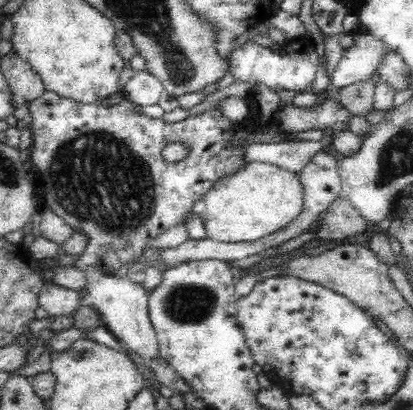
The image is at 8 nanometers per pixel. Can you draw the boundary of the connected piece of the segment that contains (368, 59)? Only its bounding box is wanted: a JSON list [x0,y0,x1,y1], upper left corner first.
[332,28,390,90]

